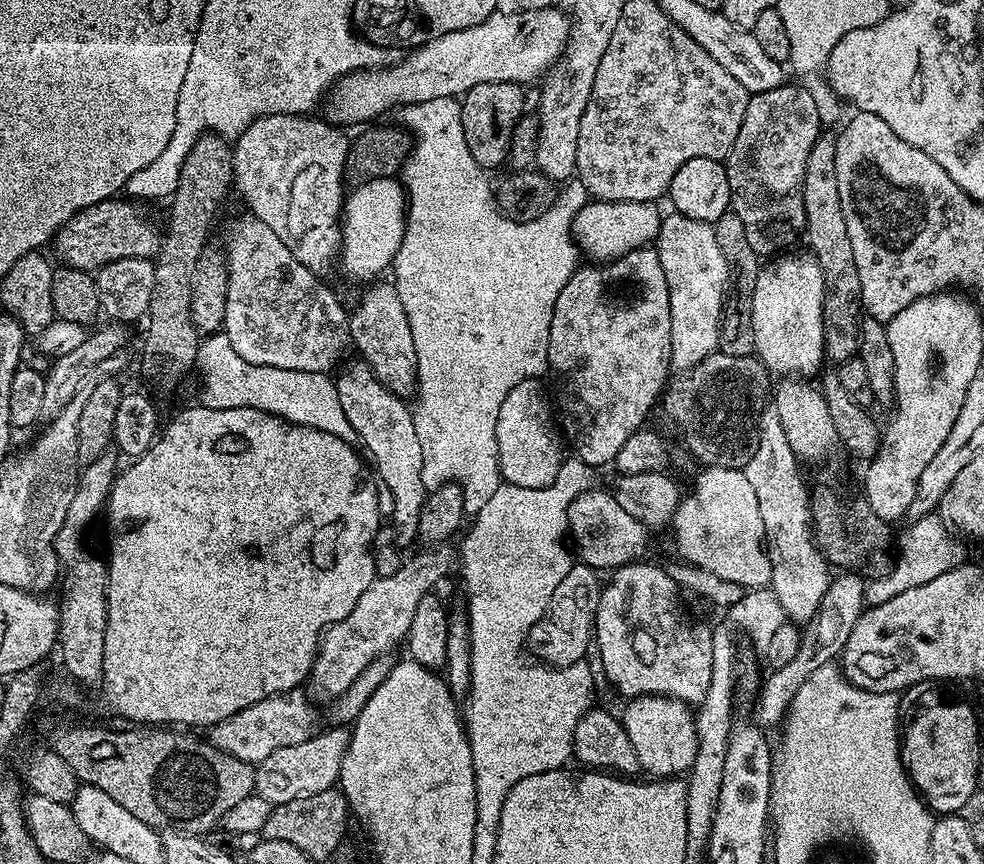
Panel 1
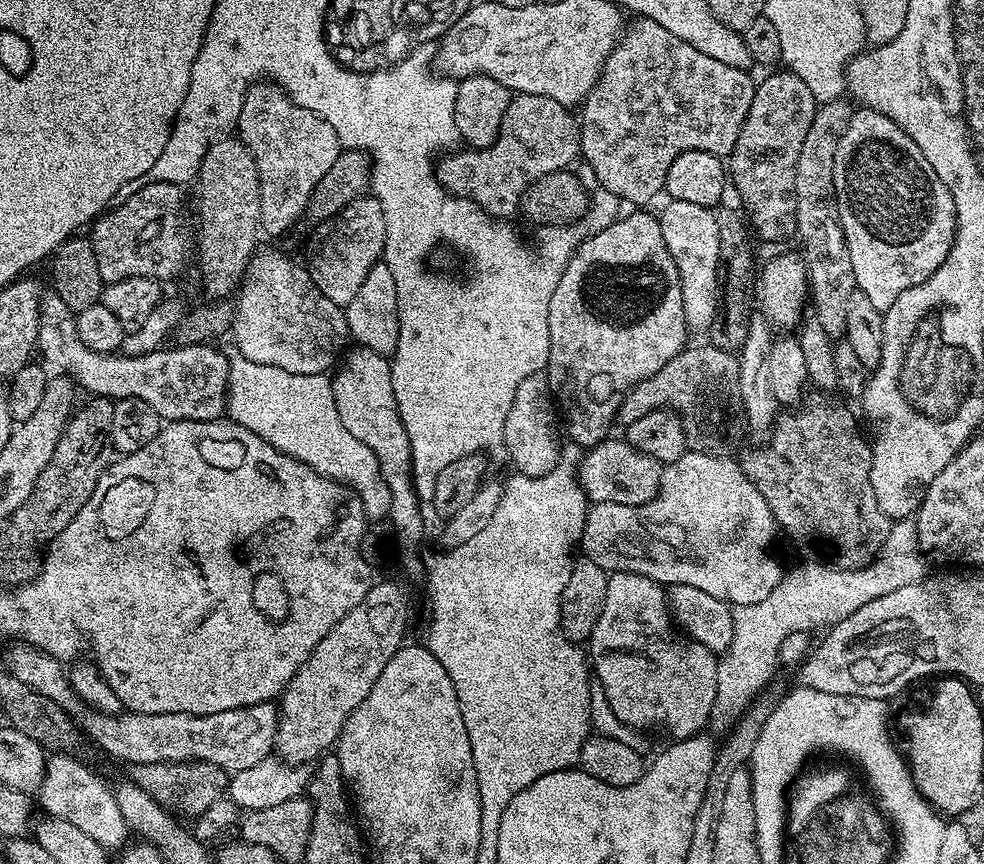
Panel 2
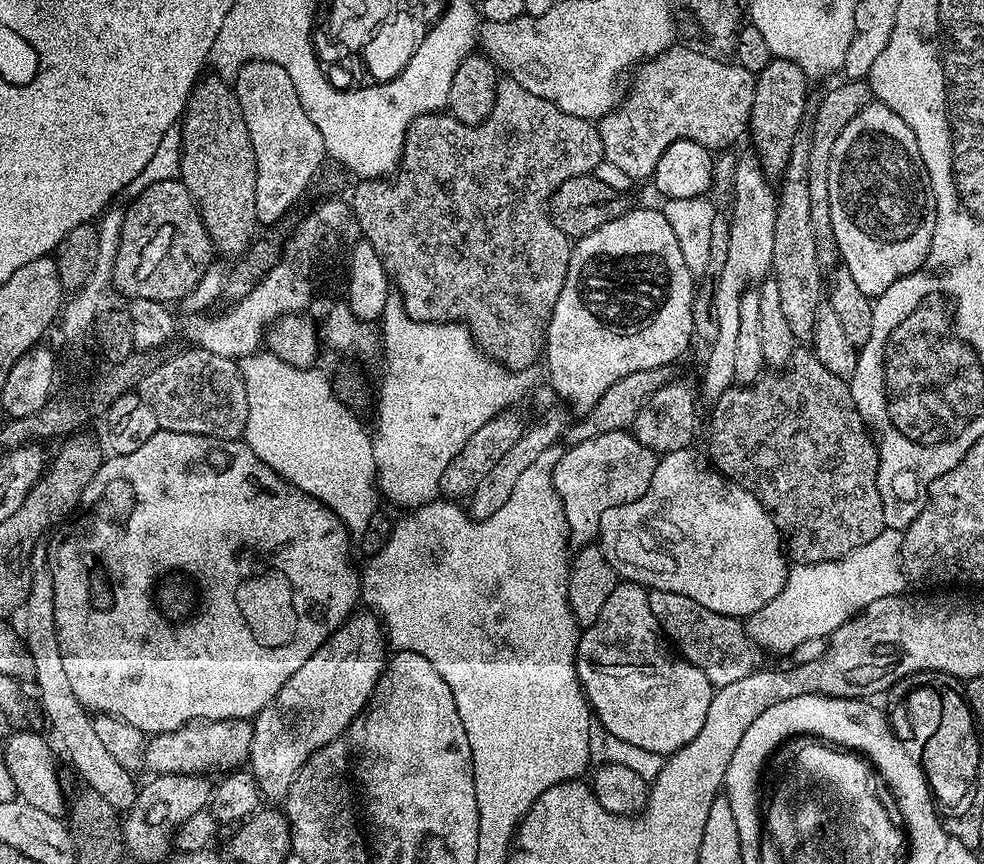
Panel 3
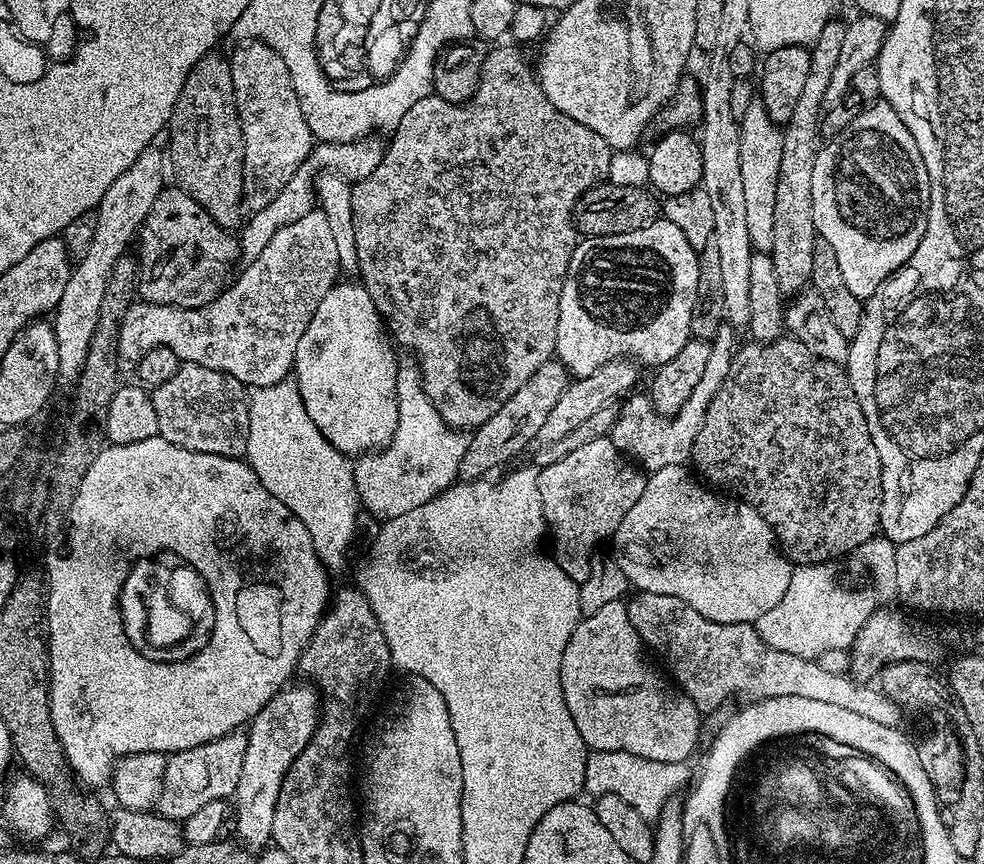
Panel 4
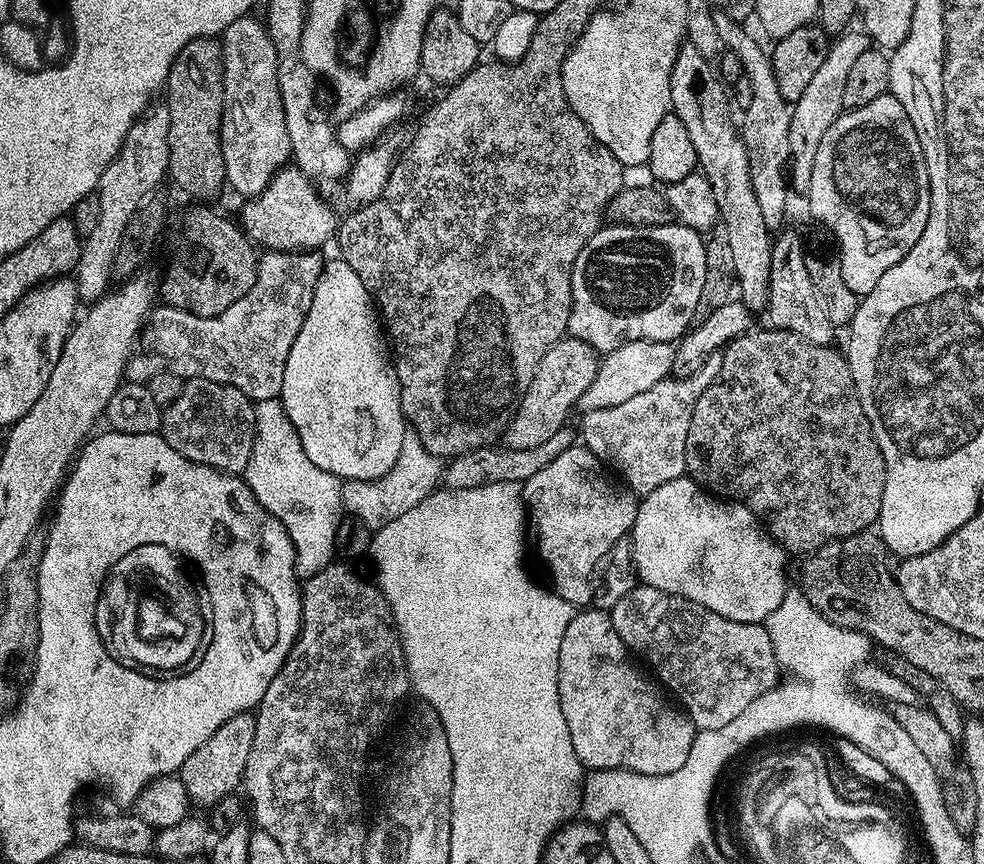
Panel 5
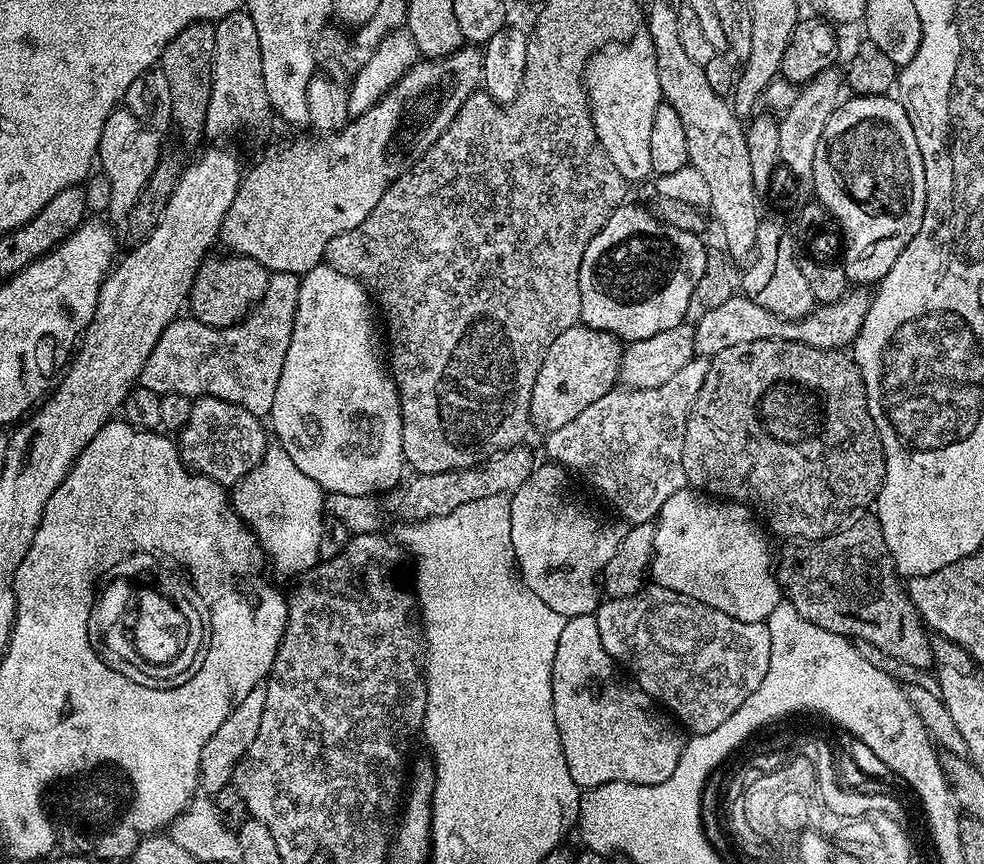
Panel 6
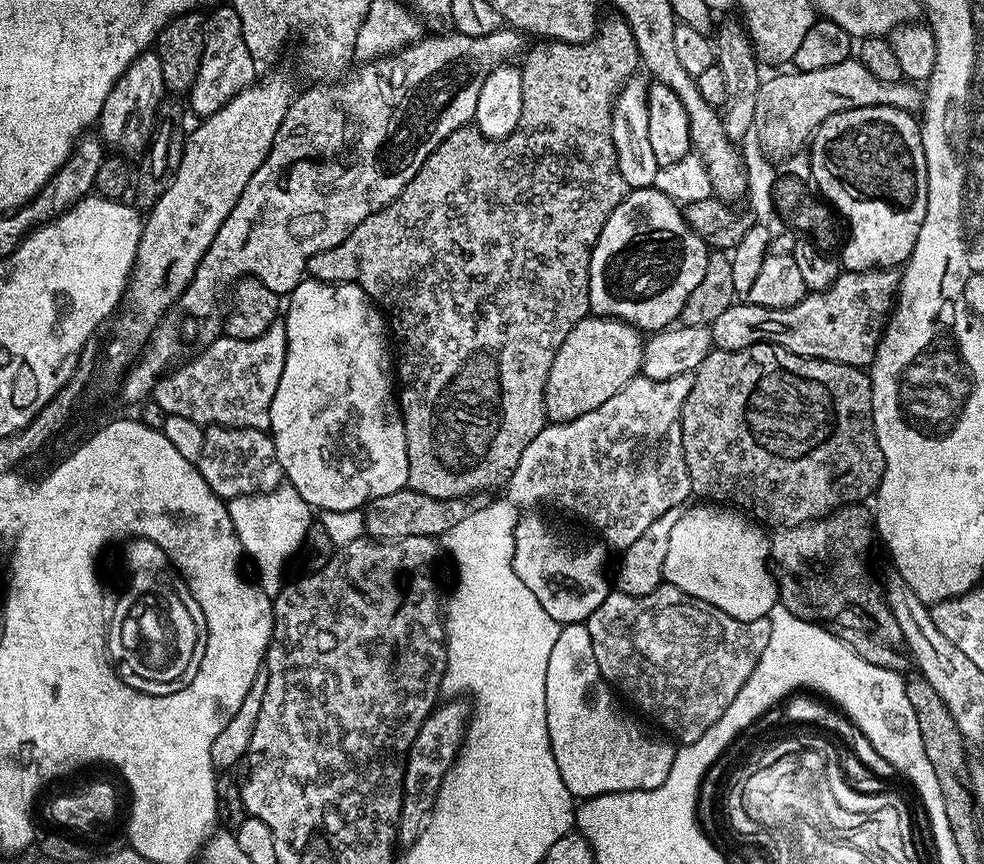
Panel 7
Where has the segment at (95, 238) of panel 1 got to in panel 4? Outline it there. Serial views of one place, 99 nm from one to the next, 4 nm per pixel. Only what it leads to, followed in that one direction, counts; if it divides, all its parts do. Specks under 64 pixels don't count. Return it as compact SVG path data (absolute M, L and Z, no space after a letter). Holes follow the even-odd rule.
M165 186L158 198L154 198L154 206L150 206L150 214L146 214L140 226L139 244L137 293L139 299L145 300L147 304L169 304L179 308L201 308L211 304L220 297L241 259L239 239L229 229L218 226L208 211L179 186Z

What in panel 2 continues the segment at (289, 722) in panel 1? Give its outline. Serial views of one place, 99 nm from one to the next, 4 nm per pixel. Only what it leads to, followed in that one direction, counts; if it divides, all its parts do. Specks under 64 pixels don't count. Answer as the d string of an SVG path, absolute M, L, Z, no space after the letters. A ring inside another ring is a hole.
M13 643L8 652L7 671L26 682L30 690L46 694L50 702L58 702L62 710L76 721L77 729L92 738L102 751L125 760L128 766L134 764L184 764L188 760L201 760L223 768L231 774L250 770L258 762L269 759L276 746L276 722L278 708L275 703L255 704L234 710L222 710L218 714L191 716L185 712L170 714L142 714L141 712L121 711L109 714L94 710L74 690L68 680L65 665L54 659L49 652L35 648L32 644Z

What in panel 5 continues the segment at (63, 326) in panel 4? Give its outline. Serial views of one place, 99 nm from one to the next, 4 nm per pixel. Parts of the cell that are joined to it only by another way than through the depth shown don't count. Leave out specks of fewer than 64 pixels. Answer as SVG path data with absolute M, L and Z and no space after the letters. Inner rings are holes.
M160 102L160 105L154 108L137 120L136 125L126 134L114 162L110 162L110 166L106 166L106 170L100 175L98 195L102 210L98 227L83 237L80 257L74 269L74 283L81 301L93 302L109 291L114 280L112 267L115 254L127 223L153 195L151 192L168 176L170 114L167 103Z

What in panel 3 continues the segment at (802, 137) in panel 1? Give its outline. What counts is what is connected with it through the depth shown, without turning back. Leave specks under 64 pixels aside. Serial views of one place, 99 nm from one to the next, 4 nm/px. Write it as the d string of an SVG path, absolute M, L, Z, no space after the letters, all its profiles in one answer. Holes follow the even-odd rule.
M773 58L766 67L759 69L756 76L756 89L754 90L754 106L750 110L750 118L748 119L747 135L752 136L751 147L756 153L756 157L760 159L760 165L764 168L764 173L769 178L776 178L781 175L786 166L786 162L790 158L790 150L794 146L794 138L802 131L803 122L806 120L806 112L804 110L808 106L808 84L804 71L794 62L789 60L778 60Z

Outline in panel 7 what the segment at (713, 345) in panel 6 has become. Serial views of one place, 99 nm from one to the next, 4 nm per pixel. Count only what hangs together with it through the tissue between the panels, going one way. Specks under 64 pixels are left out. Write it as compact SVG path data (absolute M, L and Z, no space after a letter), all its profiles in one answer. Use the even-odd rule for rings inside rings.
M867 268L865 272L849 272L841 271L840 277L832 283L829 288L821 292L808 292L803 300L800 300L794 306L789 308L767 308L766 306L754 306L743 302L733 302L723 314L718 314L718 318L714 318L712 323L712 342L717 349L733 352L734 350L742 350L746 346L754 346L755 344L777 344L779 348L784 348L788 352L793 352L799 356L809 356L810 358L818 358L819 360L829 360L830 362L842 362L849 364L855 368L867 369L871 365L874 354L876 353L876 344L880 341L880 334L888 324L888 318L892 314L893 307L896 302L896 294L900 291L900 272L889 268Z

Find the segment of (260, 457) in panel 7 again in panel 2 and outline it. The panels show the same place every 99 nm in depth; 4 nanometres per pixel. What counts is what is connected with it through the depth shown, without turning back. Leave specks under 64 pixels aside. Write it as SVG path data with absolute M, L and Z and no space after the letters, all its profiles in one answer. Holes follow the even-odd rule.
M48 290L41 295L36 348L39 355L40 352L44 355L43 363L53 373L71 377L92 396L106 396L116 402L142 399L154 408L164 422L219 420L225 415L228 406L228 358L223 351L211 348L211 343L174 348L164 346L141 356L95 352L82 342L76 318L77 313L62 302L58 293Z

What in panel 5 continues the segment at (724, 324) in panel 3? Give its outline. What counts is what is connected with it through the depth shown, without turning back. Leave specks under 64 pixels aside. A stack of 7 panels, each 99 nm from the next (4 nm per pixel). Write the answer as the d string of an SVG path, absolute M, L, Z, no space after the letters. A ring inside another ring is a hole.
M717 15L715 22L721 45L727 51L738 54L744 67L743 79L750 90L750 102L743 105L744 117L741 120L739 117L738 131L746 150L754 198L758 200L766 226L770 230L780 230L785 227L784 215L788 212L788 196L790 197L786 169L790 164L789 133L792 109L789 101L784 100L782 94L778 94L778 82L774 78L772 61L766 48L763 48L744 26L737 26L728 16ZM715 352L710 354L710 358L706 358L698 374L663 380L658 382L658 386L650 386L650 390L642 390L642 394L634 394L634 398L629 398L627 402L618 402L618 406L583 413L584 425L580 428L584 435L583 447L593 452L613 473L616 471L621 476L619 479L633 493L647 494L658 490L658 486L666 486L666 482L674 482L686 472L686 434L690 434L690 418L694 414L694 406L698 398L702 398L702 390L706 390L706 386L714 382L721 370L722 355Z

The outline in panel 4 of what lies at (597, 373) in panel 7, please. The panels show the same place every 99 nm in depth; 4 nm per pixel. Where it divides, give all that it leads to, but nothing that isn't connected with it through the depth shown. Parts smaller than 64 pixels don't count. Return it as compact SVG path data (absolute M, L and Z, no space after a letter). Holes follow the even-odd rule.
M553 358L538 366L538 370L534 370L534 374L526 378L526 383L514 394L510 394L506 402L502 402L502 410L486 418L486 422L482 422L482 426L478 426L467 437L460 463L459 479L466 481L487 477L491 473L488 472L491 468L514 459L528 443L531 445L538 430L542 430L542 422L546 422L550 409L558 402L558 398L562 398L562 390L566 390L569 382L570 373L559 360Z

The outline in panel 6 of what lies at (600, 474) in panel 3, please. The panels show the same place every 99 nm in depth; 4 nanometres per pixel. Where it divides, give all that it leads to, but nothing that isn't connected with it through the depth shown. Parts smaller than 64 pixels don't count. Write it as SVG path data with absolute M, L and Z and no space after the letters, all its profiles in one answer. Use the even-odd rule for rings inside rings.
M544 462L541 468L540 465L533 467L530 478L526 478L526 482L522 482L522 486L518 486L518 490L510 496L510 542L516 555L518 575L531 592L538 594L538 598L550 606L550 610L565 618L593 615L602 600L597 577L595 580L592 576L572 576L568 569L574 567L596 544L596 528L591 518L576 512L574 505L564 501L564 495L568 492L568 479L569 473L559 464Z

